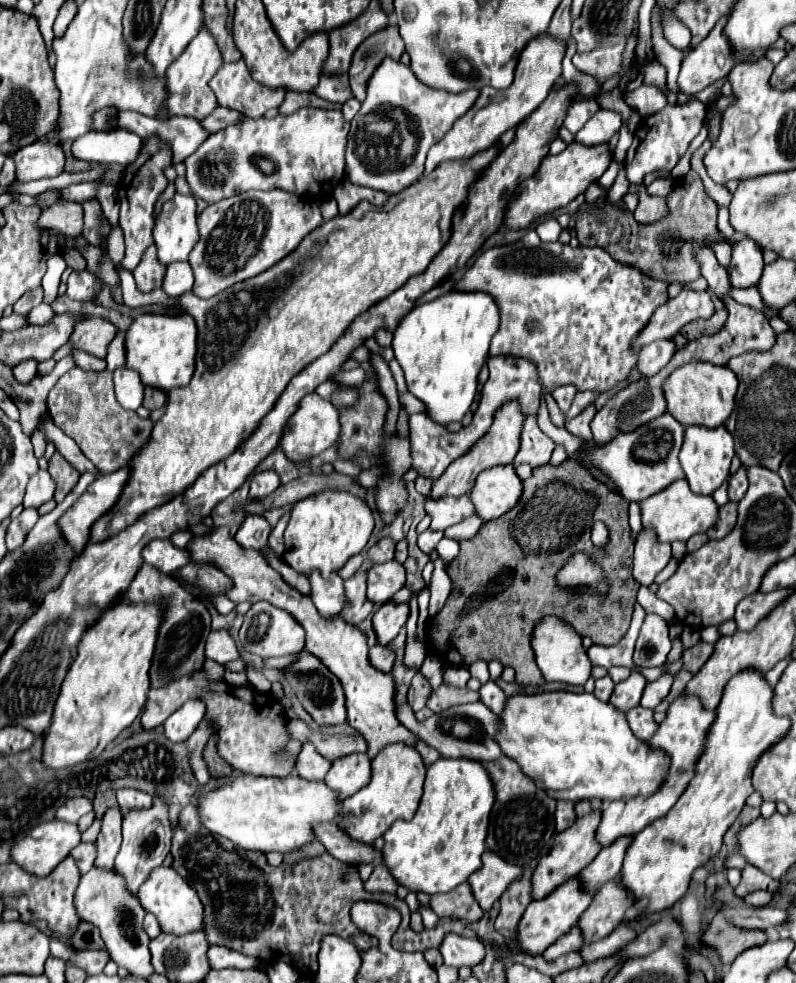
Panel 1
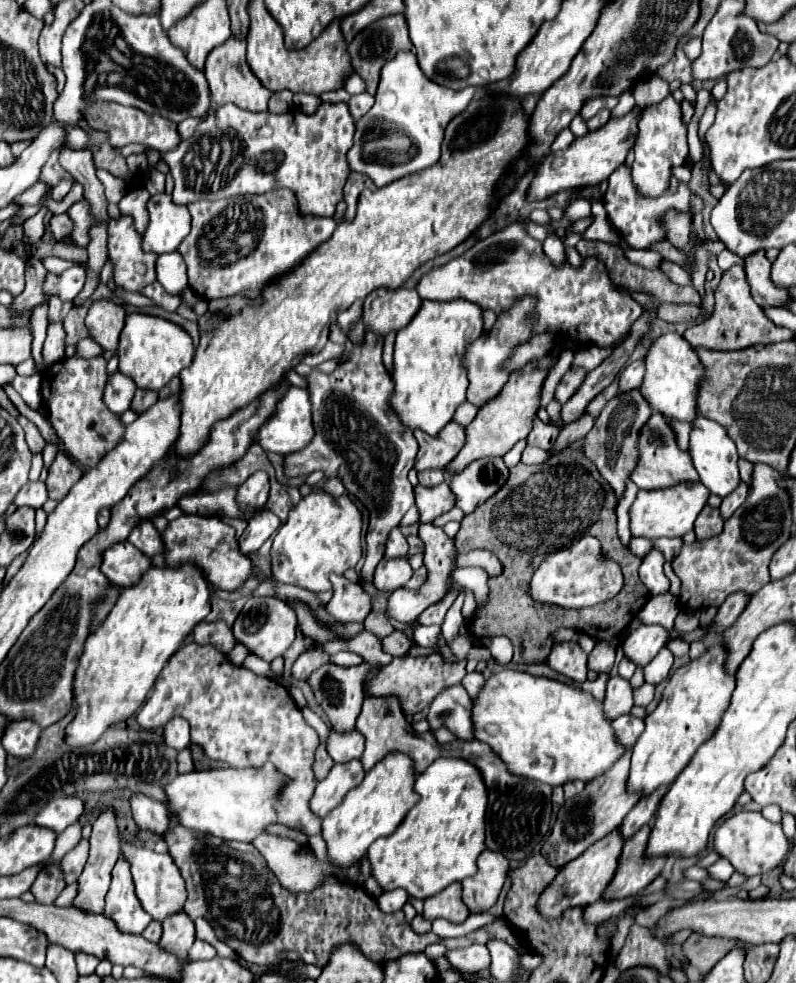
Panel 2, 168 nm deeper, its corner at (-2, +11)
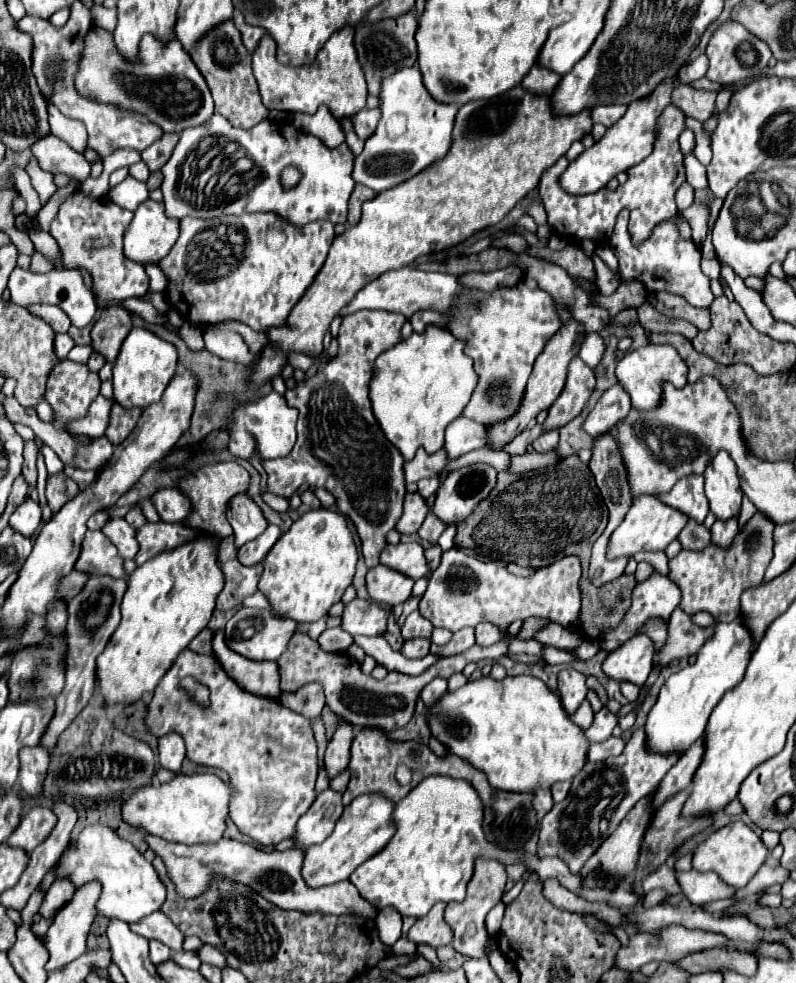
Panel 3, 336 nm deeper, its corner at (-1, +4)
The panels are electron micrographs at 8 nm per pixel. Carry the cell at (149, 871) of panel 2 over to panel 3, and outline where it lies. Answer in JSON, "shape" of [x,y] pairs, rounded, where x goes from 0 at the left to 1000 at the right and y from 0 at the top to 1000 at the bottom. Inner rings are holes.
{"shape":[[[117,838],[99,846],[94,855],[82,863],[74,877],[67,881],[69,895],[87,895],[94,905],[112,897],[127,899],[127,911],[119,920],[122,928],[137,936],[175,938],[180,932],[200,926],[207,914],[207,901],[202,899],[195,883],[170,865],[167,859],[152,855],[139,842]]]}

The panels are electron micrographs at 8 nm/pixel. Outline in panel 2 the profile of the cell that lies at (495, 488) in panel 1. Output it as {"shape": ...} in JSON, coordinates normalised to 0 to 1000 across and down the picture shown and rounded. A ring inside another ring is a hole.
{"shape":[[[611,465],[593,469],[580,481],[565,489],[568,502],[573,504],[573,516],[590,524],[598,516],[613,510],[638,489],[638,475],[631,465]]]}

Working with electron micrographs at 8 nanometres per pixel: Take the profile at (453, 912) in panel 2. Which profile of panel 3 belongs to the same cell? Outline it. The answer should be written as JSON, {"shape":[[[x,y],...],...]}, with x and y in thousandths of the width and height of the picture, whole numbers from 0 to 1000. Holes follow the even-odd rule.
{"shape":[[[546,922],[536,934],[526,934],[511,950],[511,954],[521,960],[536,960],[541,964],[554,964],[567,960],[567,944],[557,938],[557,926],[559,922]]]}

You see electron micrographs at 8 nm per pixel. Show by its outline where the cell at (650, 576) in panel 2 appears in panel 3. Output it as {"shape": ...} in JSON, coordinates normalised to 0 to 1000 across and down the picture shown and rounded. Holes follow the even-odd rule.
{"shape":[[[823,582],[815,590],[810,590],[810,592],[805,592],[805,594],[798,596],[798,600],[795,600],[795,610],[793,610],[793,619],[788,621],[783,633],[778,633],[778,637],[773,637],[768,643],[763,643],[763,645],[758,647],[755,661],[770,663],[770,661],[778,659],[780,655],[785,655],[785,653],[793,651],[795,647],[800,647],[815,629],[830,629],[830,631],[840,633],[840,627],[843,627],[843,623],[853,616],[853,612],[856,612],[856,602],[853,602],[853,598],[851,598],[838,586],[830,586],[830,584]]]}

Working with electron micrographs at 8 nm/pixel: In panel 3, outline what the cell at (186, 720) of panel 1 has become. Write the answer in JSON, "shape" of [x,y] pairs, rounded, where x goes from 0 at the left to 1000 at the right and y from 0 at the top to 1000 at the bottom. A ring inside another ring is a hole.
{"shape":[[[210,747],[200,751],[200,777],[207,783],[222,787],[230,771],[232,771],[232,755],[230,751],[225,751],[225,747]]]}

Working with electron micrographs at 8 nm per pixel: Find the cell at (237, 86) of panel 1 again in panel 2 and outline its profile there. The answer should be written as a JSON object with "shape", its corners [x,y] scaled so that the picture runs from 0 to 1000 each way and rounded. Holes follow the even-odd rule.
{"shape":[[[291,38],[286,40],[286,44],[281,44],[281,48],[271,48],[271,52],[266,52],[266,56],[261,56],[256,76],[261,80],[261,86],[266,93],[266,103],[271,107],[296,105],[299,109],[312,111],[312,113],[334,113],[337,103],[344,97],[337,89],[332,89],[322,80],[322,76],[317,76],[317,70],[309,64],[309,44],[291,40]]]}

